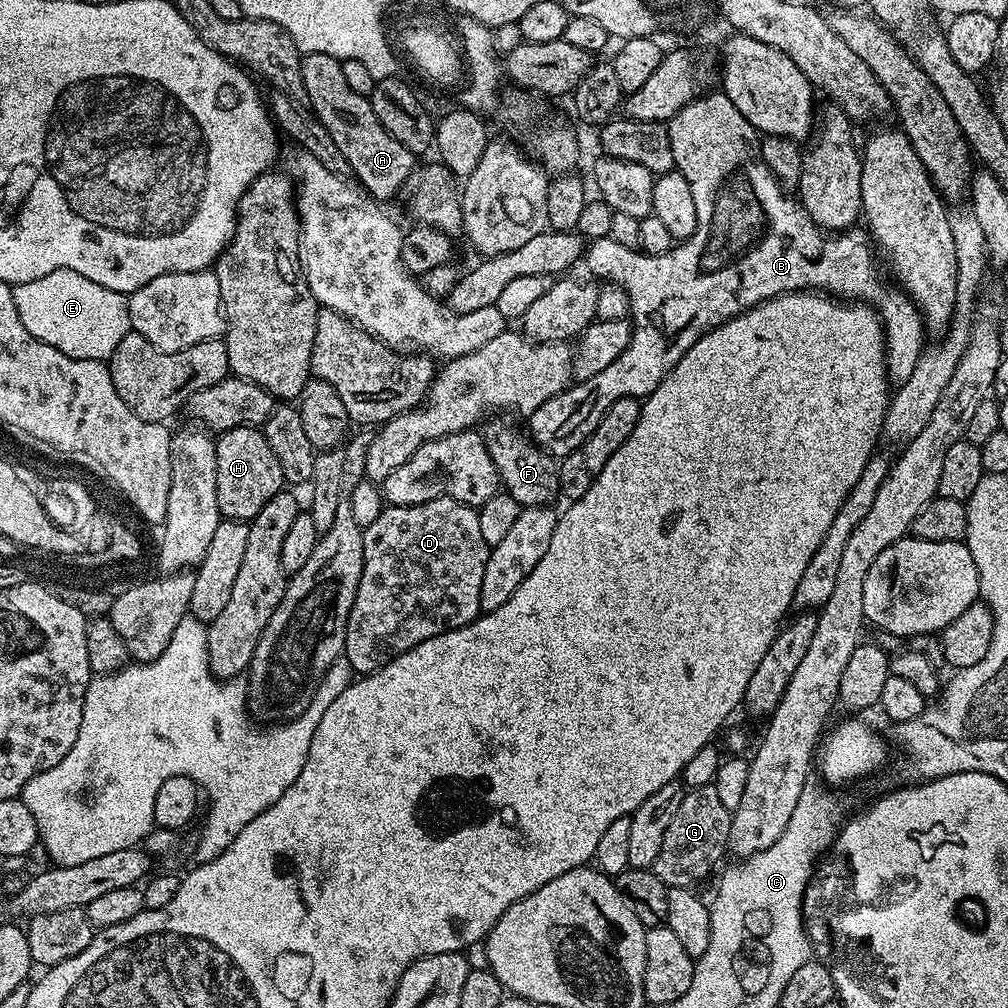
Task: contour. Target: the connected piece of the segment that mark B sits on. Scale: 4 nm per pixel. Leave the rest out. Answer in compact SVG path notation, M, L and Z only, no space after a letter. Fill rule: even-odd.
M723 91L711 92L697 96L682 110L678 110L672 120L667 121L670 146L674 150L675 171L681 172L686 182L690 182L690 190L694 194L696 232L686 240L679 241L666 254L657 256L622 254L620 244L614 242L611 236L598 238L585 247L582 264L588 267L589 274L601 276L601 281L618 285L628 297L632 337L628 348L622 350L622 354L614 358L614 362L610 362L602 374L594 374L594 378L573 383L554 398L542 402L542 406L538 406L538 410L527 417L527 431L531 439L553 457L566 457L575 448L582 446L582 442L590 438L598 422L602 422L608 408L614 406L618 398L649 396L658 382L662 382L662 378L674 370L682 354L686 354L686 350L690 350L690 346L694 346L694 342L698 342L698 338L702 338L710 329L749 312L763 300L771 300L785 292L823 290L841 301L865 302L870 306L881 306L889 299L888 313L883 313L882 323L888 378L893 385L904 384L906 378L914 374L914 366L918 366L920 357L926 351L924 315L911 297L900 292L892 296L891 290L880 281L880 272L876 269L877 253L867 231L863 227L853 226L839 234L829 234L813 222L810 214L806 214L799 199L787 200L784 197L787 196L785 189L769 172L766 162L762 162L758 133L752 123L736 109L734 102L730 102Z

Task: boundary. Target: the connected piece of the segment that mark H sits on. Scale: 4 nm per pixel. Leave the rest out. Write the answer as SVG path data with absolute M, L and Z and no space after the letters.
M235 427L216 440L218 508L223 519L250 522L274 494L283 491L285 478L278 458L260 428Z

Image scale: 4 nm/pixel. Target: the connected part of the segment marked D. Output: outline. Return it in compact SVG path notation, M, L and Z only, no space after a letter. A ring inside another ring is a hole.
M439 496L421 504L385 507L384 512L364 529L362 582L358 582L358 594L354 594L354 606L346 622L342 656L353 673L377 672L398 658L398 654L406 654L416 636L396 636L396 632L420 632L420 636L428 637L428 632L442 634L440 628L449 632L474 623L481 615L482 574L486 574L489 551L490 545L482 538L478 526L477 509L454 498ZM404 612L424 612L424 616L408 616L408 620L404 620Z

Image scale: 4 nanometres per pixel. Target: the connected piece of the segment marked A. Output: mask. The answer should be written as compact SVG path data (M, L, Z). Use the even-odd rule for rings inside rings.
M309 52L301 55L302 86L306 86L307 107L313 116L326 126L330 138L342 150L342 158L350 162L352 176L358 181L360 187L368 191L369 196L377 202L392 200L396 195L405 191L408 179L418 167L417 157L398 138L394 138L378 122L378 114L374 114L371 99L358 90L353 90L346 83L342 75L340 61L330 54L314 54Z

